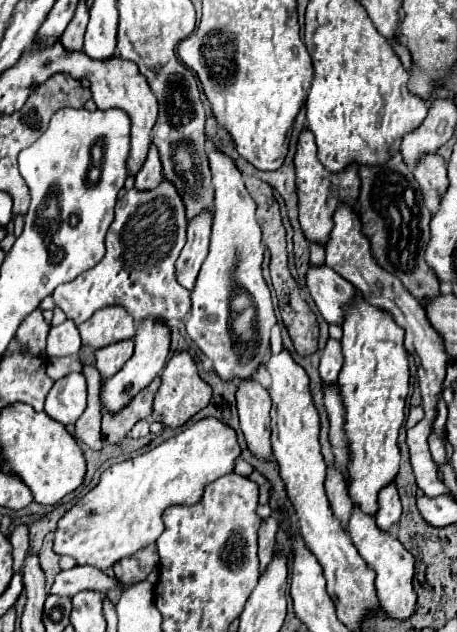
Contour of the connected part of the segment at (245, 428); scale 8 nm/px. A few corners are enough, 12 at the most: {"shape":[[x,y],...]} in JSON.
{"shape":[[240,381],[240,429],[250,453],[272,461],[270,395]]}

